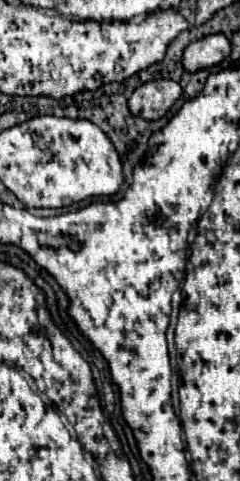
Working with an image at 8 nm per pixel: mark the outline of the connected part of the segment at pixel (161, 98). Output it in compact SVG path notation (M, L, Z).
M172 79L148 81L140 85L128 99L128 109L142 119L160 119L182 95L182 87Z

